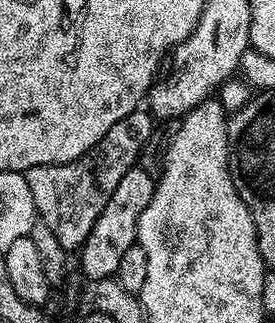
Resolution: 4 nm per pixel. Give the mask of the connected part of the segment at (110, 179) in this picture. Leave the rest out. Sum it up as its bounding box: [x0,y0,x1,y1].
[24,111,154,250]

